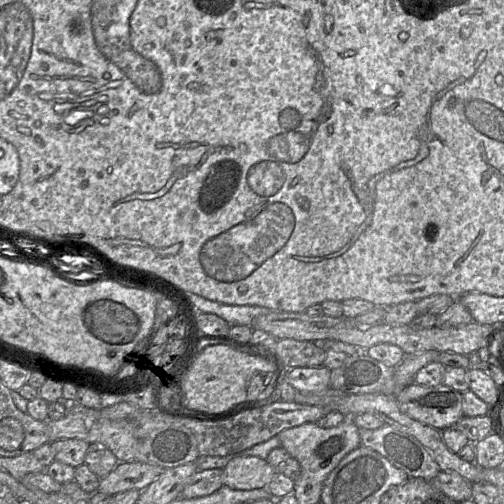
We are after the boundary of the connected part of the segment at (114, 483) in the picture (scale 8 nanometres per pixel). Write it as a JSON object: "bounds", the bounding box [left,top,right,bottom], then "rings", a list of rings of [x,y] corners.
{"bounds":[96,462,163,496],"rings":[[[119,462],[108,475],[100,480],[96,491],[109,496],[134,489],[142,492],[163,471],[163,468],[147,463]]]}

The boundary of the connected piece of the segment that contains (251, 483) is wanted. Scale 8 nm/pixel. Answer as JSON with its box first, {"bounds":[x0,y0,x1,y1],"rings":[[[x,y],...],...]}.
{"bounds":[222,456,274,490],"rings":[[[255,456],[233,457],[222,470],[223,485],[235,490],[266,488],[274,474],[266,460]]]}

